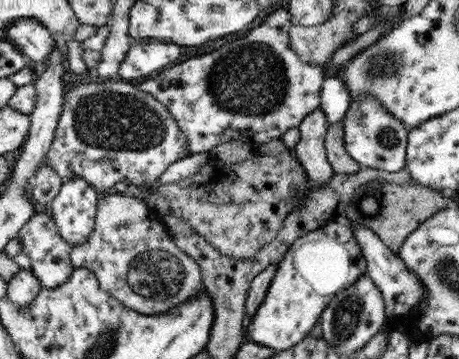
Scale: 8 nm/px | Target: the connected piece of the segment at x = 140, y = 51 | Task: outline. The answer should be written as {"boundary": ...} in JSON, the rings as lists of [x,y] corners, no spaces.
{"boundary":[[[152,37],[131,39],[126,58],[118,67],[117,79],[137,83],[165,70],[182,54],[182,46]]]}

